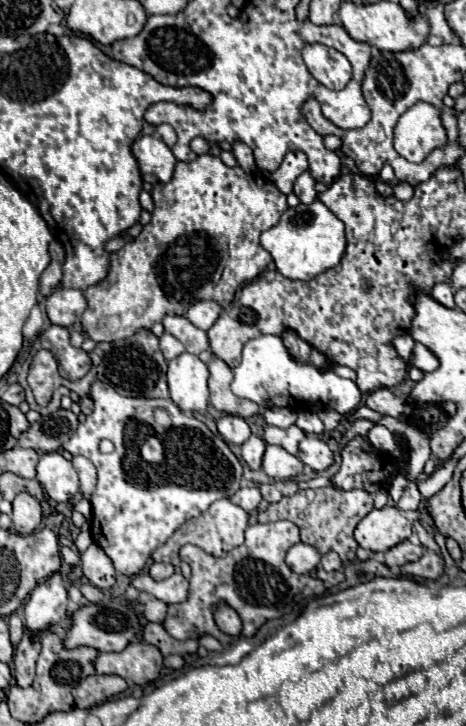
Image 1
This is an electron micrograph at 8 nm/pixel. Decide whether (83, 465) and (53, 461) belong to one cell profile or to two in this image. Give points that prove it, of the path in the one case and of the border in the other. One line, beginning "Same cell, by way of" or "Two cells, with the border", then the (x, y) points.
Two cells, with the border (72, 461), (72, 464), (74, 465), (74, 468), (76, 469), (76, 472), (79, 476), (80, 496)

